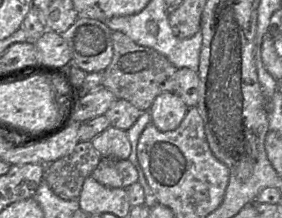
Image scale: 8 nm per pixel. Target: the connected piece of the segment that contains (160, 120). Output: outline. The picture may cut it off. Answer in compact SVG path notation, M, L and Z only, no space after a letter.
M171 92L158 95L150 109L151 123L161 132L175 130L187 113L188 107L182 99Z

